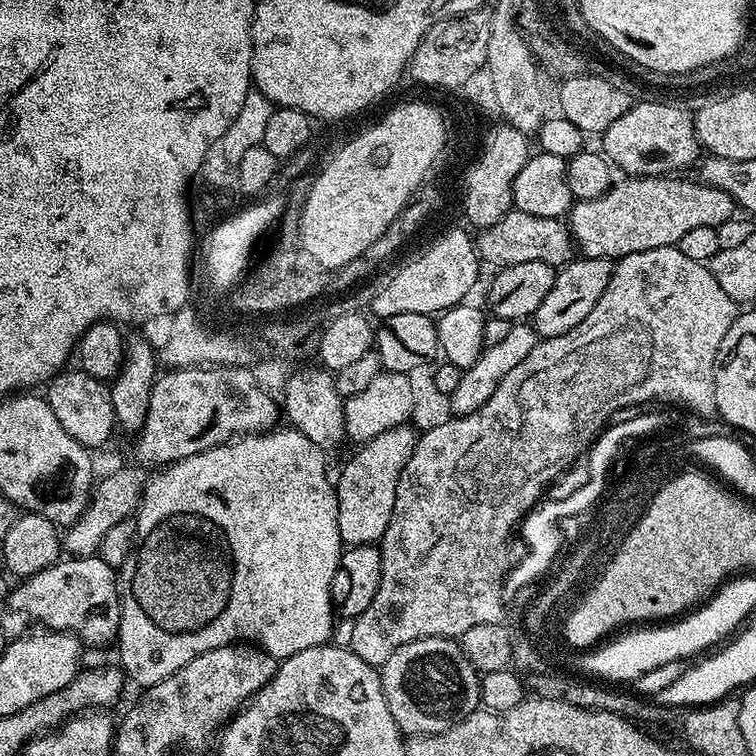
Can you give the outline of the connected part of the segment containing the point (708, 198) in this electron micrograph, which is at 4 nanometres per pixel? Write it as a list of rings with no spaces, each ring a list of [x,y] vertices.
[[[665,174],[663,176],[630,176],[627,178],[620,178],[613,183],[612,187],[606,190],[606,194],[602,194],[602,198],[590,198],[589,200],[577,200],[572,205],[572,211],[568,213],[566,217],[566,223],[569,228],[572,230],[572,238],[575,244],[575,247],[578,249],[580,256],[589,256],[590,258],[606,258],[607,260],[611,260],[613,262],[617,260],[621,260],[623,256],[626,254],[638,254],[638,250],[658,250],[658,246],[676,246],[679,245],[680,239],[690,230],[695,230],[698,226],[710,226],[711,228],[716,228],[722,222],[726,222],[727,220],[733,219],[737,215],[738,205],[736,201],[732,200],[730,194],[726,194],[726,190],[718,190],[714,186],[710,186],[709,184],[700,183],[699,179],[692,178],[692,180],[676,180],[680,178],[673,178],[671,175]]]

